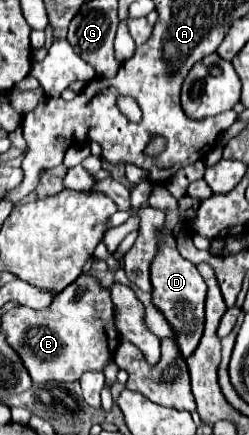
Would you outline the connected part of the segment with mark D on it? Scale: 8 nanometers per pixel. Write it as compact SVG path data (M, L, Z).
M155 185L153 193L149 197L149 203L153 207L159 209L167 209L167 217L165 217L165 225L163 229L157 231L157 253L155 259L151 263L151 283L153 283L153 303L165 313L165 317L169 319L169 323L175 327L177 331L177 341L179 341L179 349L183 351L185 357L189 357L195 349L195 345L201 339L203 333L203 323L205 323L205 293L207 293L207 285L203 281L203 277L199 275L197 267L183 259L179 255L177 249L177 241L173 237L173 227L177 225L179 217L175 213L175 197L167 191L165 185Z

